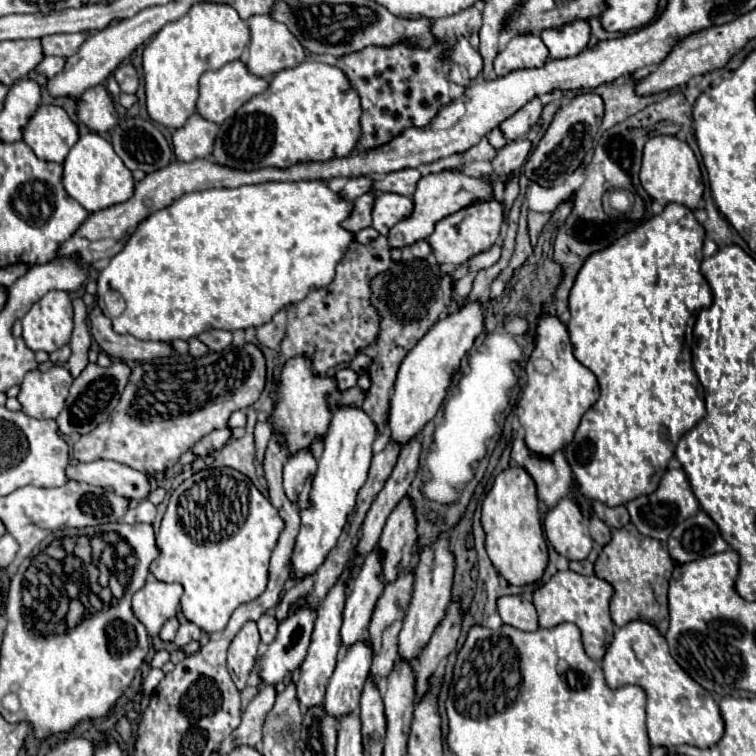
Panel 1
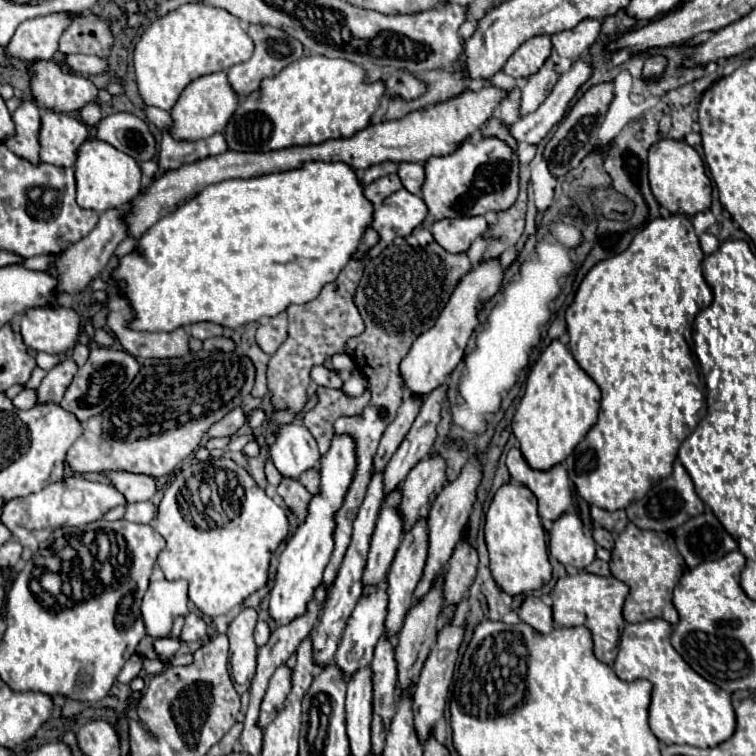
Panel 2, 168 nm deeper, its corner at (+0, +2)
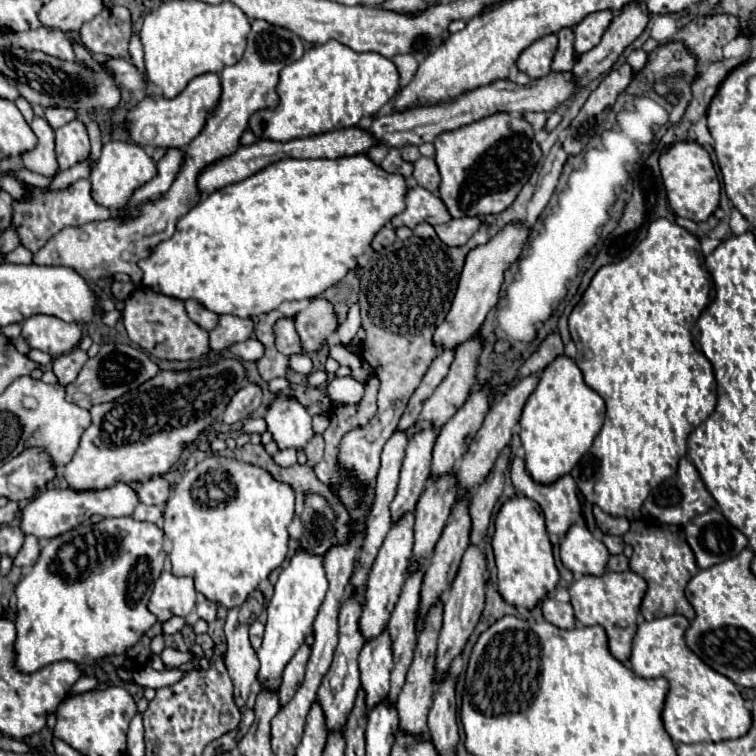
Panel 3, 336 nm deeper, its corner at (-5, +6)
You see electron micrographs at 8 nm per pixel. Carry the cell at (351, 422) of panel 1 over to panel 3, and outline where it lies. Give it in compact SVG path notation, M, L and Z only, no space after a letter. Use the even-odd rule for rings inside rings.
M298 550L296 556L290 560L290 566L282 570L276 586L274 586L274 596L268 604L268 622L266 622L266 632L264 632L264 642L260 650L256 650L256 656L260 660L260 670L258 670L258 680L262 688L266 690L278 690L282 682L282 672L286 664L290 662L292 654L304 644L306 636L312 632L312 622L318 614L320 604L324 602L324 594L328 590L328 580L324 574L322 566L324 558L314 556L310 552Z

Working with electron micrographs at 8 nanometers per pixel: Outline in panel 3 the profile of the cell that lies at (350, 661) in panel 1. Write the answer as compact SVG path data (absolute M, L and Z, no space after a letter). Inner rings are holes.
M406 512L400 520L396 520L392 524L384 544L380 546L376 562L372 564L372 570L368 574L364 612L360 618L360 630L362 630L364 638L374 638L376 634L380 634L386 628L388 618L396 606L396 598L400 596L404 578L408 576L408 566L412 560L412 546L414 546L414 512Z

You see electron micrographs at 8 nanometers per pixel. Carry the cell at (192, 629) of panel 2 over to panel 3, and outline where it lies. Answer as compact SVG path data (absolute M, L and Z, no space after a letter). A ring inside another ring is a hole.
M210 600L200 602L200 604L196 606L196 612L198 612L198 616L200 616L200 618L204 618L206 622L216 620L216 604L214 604L214 602L210 602Z

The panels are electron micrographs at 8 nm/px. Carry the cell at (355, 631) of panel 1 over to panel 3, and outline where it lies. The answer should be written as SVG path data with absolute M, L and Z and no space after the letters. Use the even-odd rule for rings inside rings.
M418 430L406 448L406 458L400 472L400 484L392 502L392 520L398 520L404 512L414 510L420 494L428 484L428 466L432 464L432 442L436 442L436 430Z

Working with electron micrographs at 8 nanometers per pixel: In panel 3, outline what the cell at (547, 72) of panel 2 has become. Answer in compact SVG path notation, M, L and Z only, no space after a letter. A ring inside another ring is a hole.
M564 28L558 32L558 52L552 62L554 72L572 70L576 62L576 50L574 50L574 28Z

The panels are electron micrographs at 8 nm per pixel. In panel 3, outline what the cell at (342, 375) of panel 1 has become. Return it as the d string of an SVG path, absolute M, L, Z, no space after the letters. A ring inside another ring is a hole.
M292 354L290 356L290 368L300 374L310 374L312 370L312 360L306 354Z

